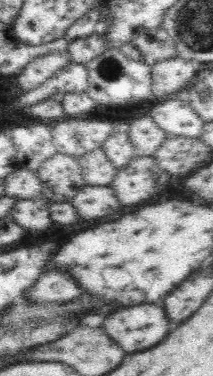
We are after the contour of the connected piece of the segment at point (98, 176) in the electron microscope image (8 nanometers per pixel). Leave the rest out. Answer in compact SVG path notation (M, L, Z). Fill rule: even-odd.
M91 150L86 154L77 157L81 166L81 182L92 184L92 186L108 186L117 175L116 166L106 158L104 150ZM86 180L86 182L84 182Z

